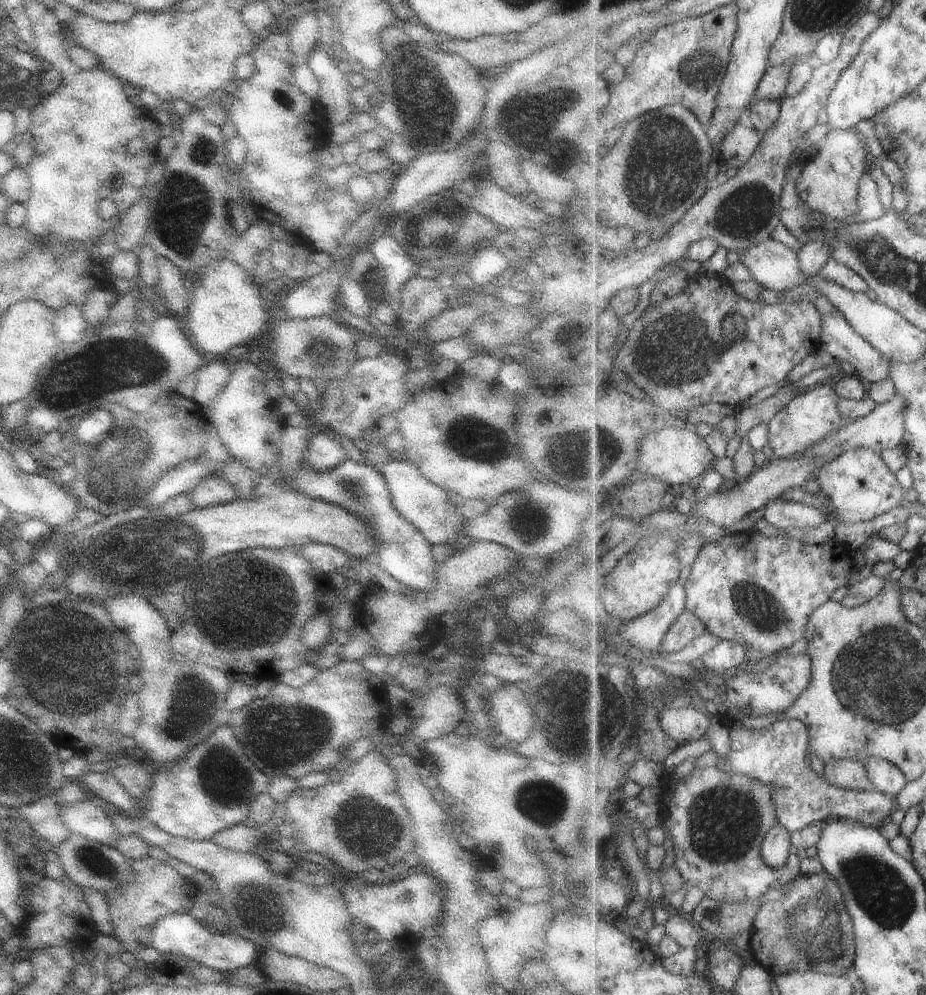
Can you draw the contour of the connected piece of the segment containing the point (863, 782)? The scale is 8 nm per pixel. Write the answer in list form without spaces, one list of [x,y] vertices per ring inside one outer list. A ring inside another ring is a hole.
[[[846,758],[838,762],[830,762],[826,766],[825,778],[837,786],[850,789],[874,789],[869,780],[865,765],[860,759]]]

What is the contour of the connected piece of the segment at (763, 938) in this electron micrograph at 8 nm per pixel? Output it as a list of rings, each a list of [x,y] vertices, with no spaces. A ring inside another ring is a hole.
[[[826,868],[816,875],[801,874],[785,897],[767,903],[760,910],[752,934],[751,952],[776,977],[794,970],[846,975],[855,965],[854,926],[855,919],[838,879]]]

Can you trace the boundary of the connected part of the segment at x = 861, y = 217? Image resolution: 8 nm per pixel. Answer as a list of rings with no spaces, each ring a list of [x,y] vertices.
[[[870,170],[861,179],[857,204],[859,212],[842,221],[846,225],[860,225],[877,220],[888,212],[884,209],[884,204],[880,202],[880,188],[878,188],[878,182],[872,178]]]

